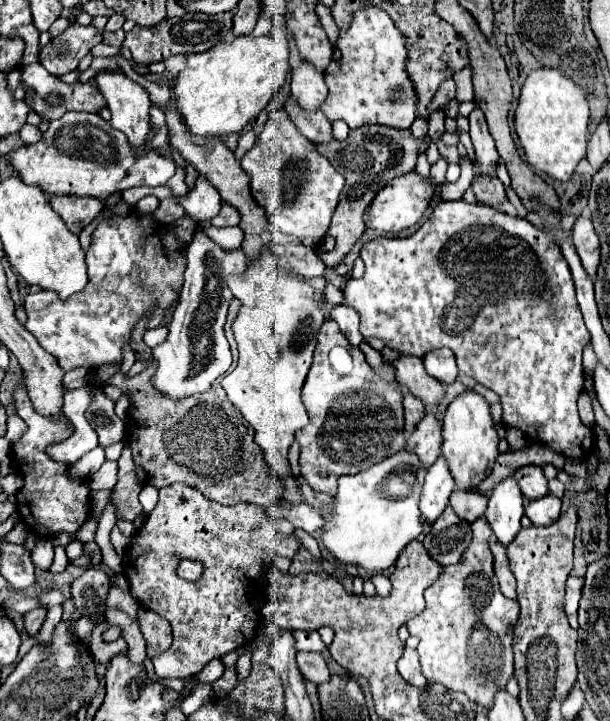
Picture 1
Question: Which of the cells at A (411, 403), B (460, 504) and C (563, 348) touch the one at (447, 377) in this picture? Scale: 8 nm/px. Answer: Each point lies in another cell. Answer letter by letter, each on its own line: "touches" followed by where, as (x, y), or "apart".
A: apart
B: apart
C: touches (451, 350)

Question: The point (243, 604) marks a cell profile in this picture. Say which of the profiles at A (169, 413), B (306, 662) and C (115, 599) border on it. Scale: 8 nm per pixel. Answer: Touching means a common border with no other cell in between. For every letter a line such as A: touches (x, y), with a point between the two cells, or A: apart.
A: touches (208, 497)
B: apart
C: touches (134, 598)

